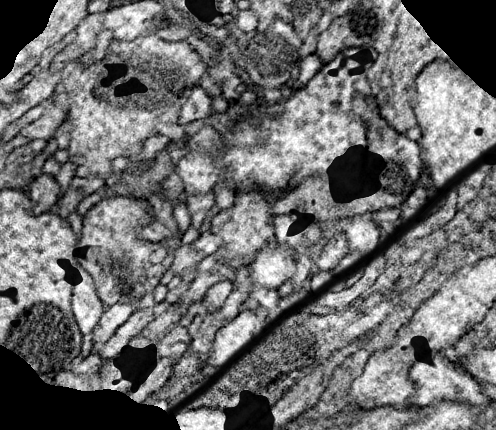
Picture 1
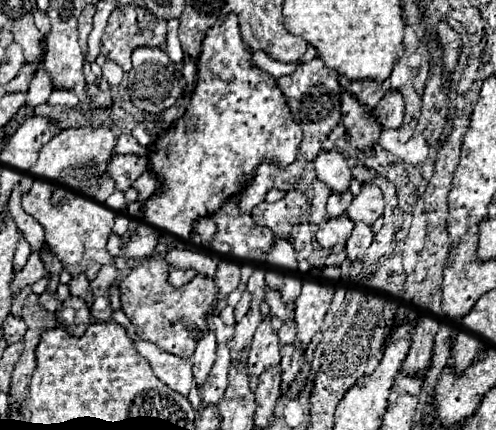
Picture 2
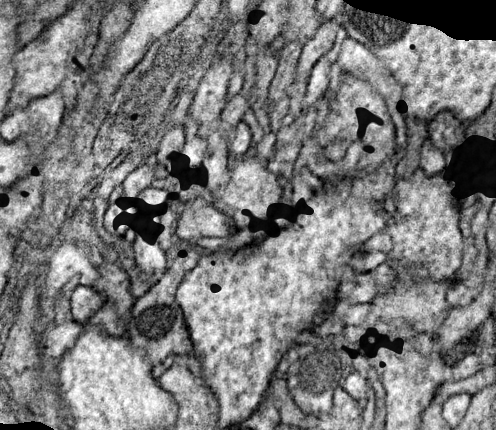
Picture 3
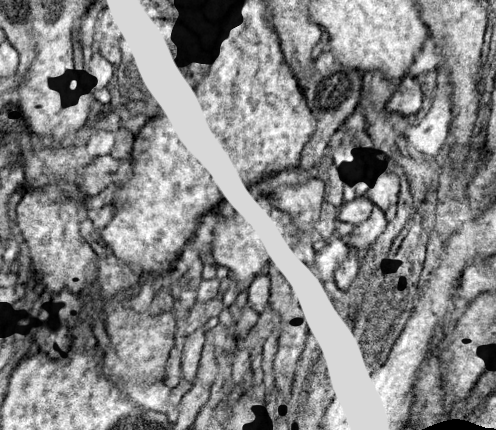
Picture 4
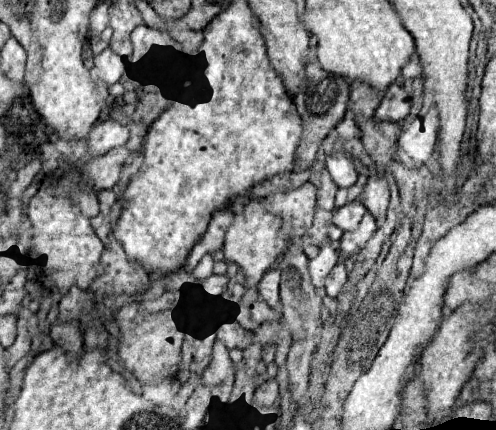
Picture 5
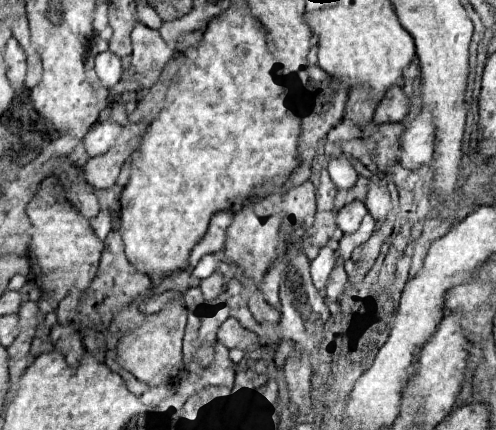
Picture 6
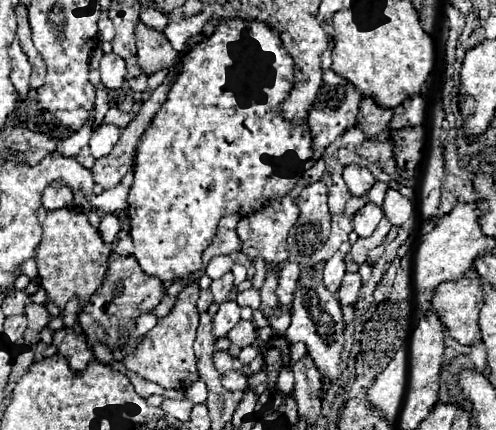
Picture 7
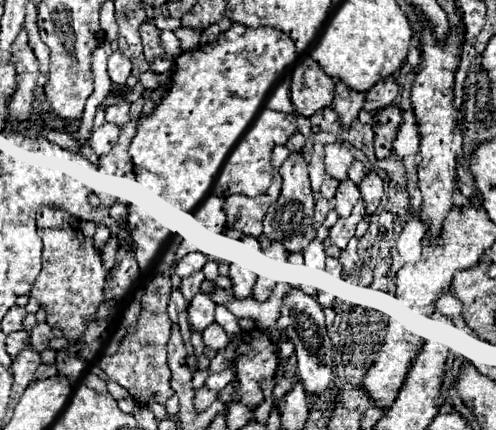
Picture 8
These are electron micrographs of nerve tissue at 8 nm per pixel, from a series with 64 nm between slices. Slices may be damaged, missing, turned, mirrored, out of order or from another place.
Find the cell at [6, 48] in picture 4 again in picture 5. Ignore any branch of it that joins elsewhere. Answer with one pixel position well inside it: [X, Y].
[13, 58]

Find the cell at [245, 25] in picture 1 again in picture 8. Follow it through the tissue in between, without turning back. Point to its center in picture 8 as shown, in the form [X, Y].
[120, 67]

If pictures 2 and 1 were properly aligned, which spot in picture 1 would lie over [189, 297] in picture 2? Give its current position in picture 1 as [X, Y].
[142, 255]

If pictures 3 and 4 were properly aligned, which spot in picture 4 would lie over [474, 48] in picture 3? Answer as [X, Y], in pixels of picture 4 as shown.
[35, 425]

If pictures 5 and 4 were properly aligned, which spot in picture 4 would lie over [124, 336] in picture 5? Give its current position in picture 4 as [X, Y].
[112, 342]

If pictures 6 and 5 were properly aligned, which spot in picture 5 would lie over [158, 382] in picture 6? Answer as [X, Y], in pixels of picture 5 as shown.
[158, 382]

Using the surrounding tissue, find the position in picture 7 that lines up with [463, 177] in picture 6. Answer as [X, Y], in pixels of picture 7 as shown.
[444, 174]

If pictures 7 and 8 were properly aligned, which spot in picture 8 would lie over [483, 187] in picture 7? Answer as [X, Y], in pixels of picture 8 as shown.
[492, 177]

